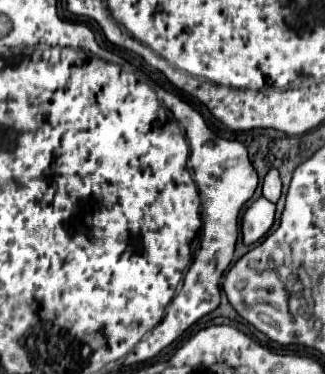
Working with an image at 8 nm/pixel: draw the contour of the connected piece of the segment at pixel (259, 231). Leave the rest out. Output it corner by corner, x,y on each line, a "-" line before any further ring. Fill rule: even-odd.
259,197
243,215
243,243
253,245
263,239
275,221
275,205
265,197

